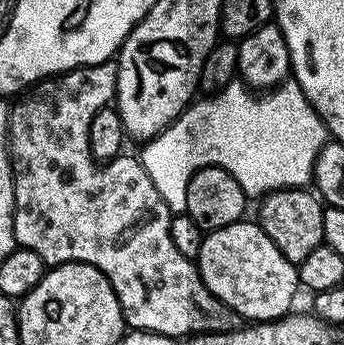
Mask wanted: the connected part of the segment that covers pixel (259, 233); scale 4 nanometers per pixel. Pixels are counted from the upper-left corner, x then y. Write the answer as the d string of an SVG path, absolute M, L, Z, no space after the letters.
M249 219L206 232L199 268L207 288L238 318L249 317L245 319L253 323L275 321L294 308L293 296L299 290L298 266L284 257L260 224L252 225Z

